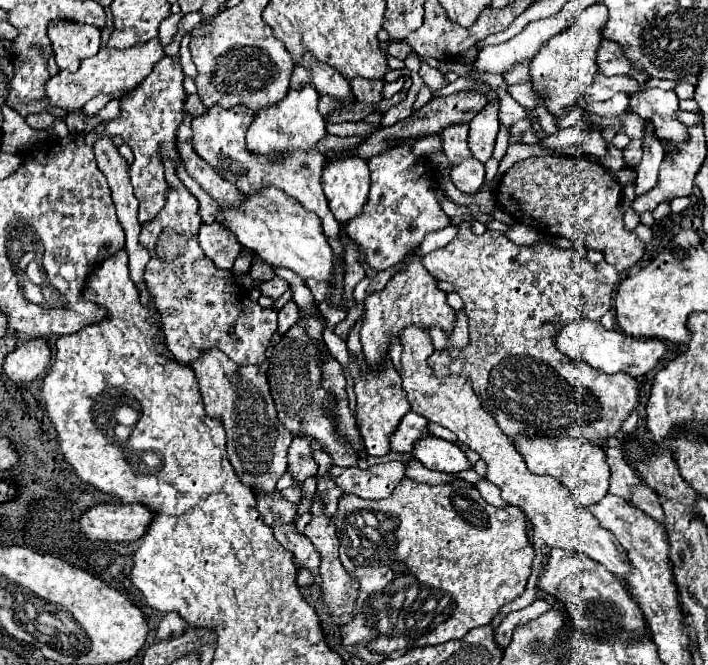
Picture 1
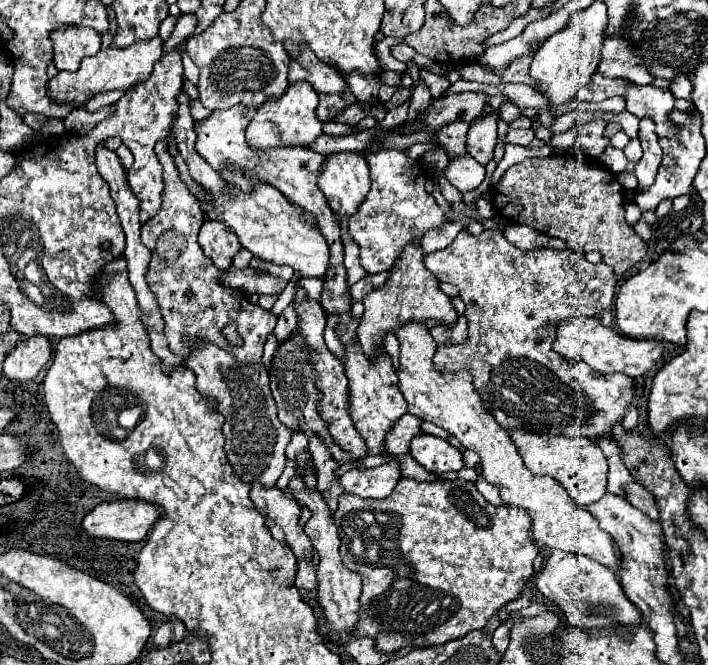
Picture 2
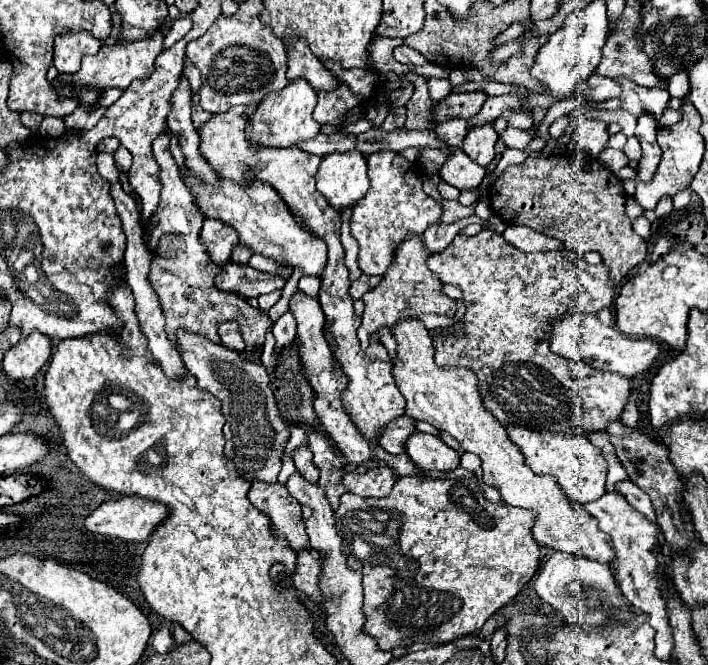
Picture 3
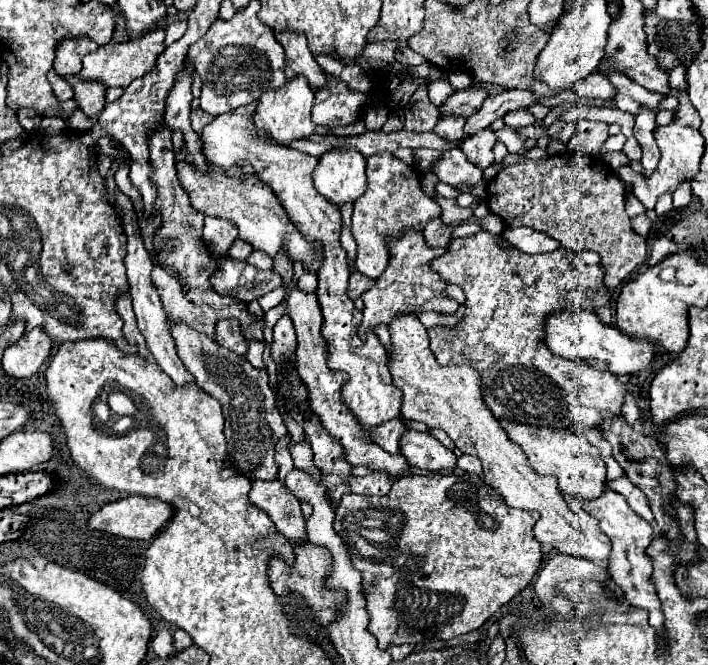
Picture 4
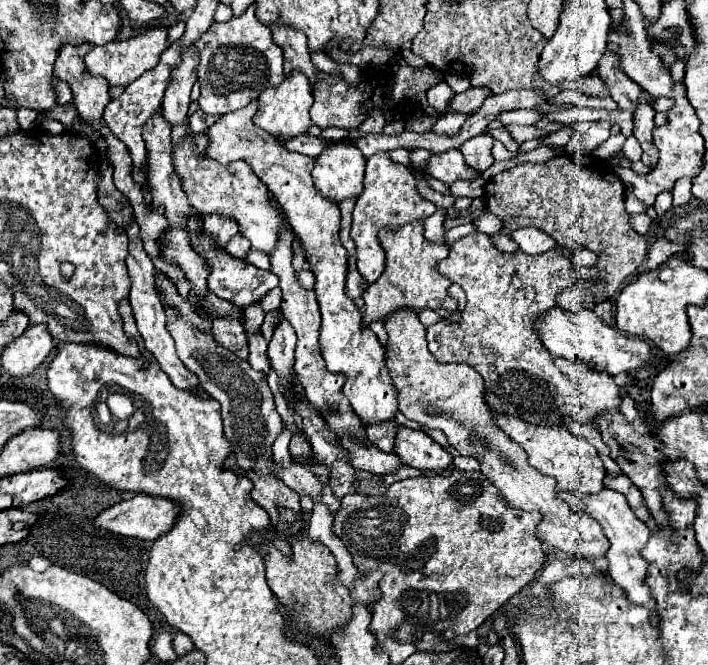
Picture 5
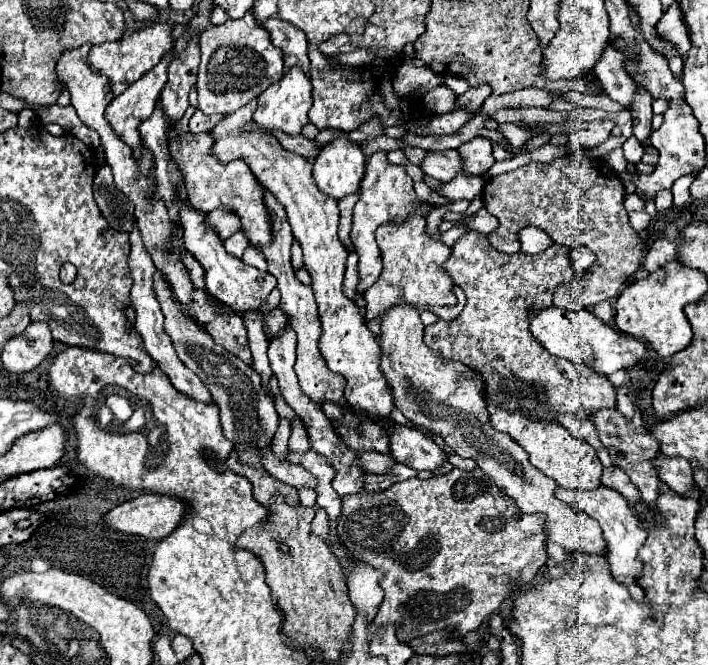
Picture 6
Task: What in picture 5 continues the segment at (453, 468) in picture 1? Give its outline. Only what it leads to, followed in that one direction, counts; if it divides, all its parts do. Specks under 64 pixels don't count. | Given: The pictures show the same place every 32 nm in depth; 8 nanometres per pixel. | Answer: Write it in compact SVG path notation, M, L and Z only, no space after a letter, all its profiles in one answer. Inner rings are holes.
M400 428L396 436L396 454L406 466L414 466L418 470L438 472L454 464L454 456L422 430Z

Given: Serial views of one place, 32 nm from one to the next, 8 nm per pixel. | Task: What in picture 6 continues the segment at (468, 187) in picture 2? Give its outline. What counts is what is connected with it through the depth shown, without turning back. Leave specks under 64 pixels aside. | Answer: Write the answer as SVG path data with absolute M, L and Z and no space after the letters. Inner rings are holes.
M446 150L446 152L428 152L422 164L422 170L440 180L440 182L450 182L450 178L464 174L462 172L462 160L458 150Z

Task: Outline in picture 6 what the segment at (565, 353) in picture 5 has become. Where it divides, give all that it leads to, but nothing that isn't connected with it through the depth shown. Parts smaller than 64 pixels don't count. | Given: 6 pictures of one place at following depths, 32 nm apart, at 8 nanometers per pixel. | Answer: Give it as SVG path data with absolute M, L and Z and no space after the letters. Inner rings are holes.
M550 306L550 308L544 308L540 312L536 312L532 318L532 334L538 342L542 342L542 346L554 354L554 356L560 356L560 358L566 358L570 362L580 362L580 364L586 364L590 366L594 372L598 374L614 374L618 370L628 370L628 368L634 368L636 364L640 364L648 352L646 344L638 338L630 338L626 334L622 334L620 330L614 330L610 328L608 324L602 324L602 320L586 310L586 308L580 308L580 310L562 310L562 308L556 308L556 306Z

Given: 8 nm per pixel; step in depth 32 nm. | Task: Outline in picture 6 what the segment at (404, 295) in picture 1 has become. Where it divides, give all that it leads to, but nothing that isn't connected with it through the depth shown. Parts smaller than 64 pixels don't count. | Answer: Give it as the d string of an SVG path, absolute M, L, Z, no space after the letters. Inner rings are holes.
M414 216L402 224L386 224L376 230L376 242L382 250L384 268L378 278L362 296L366 300L364 320L380 318L386 314L390 306L410 304L414 308L424 306L456 306L456 296L452 294L454 282L442 270L442 262L448 260L450 248L438 240L426 236L426 220L422 216Z

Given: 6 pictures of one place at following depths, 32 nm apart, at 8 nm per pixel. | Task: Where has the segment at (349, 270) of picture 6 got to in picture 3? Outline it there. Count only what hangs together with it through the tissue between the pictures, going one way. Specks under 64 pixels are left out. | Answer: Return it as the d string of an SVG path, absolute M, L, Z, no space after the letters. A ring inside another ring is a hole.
M362 274L354 284L350 284L350 296L354 300L360 300L366 292L376 288L378 282L382 282L382 276L366 276L366 274Z

